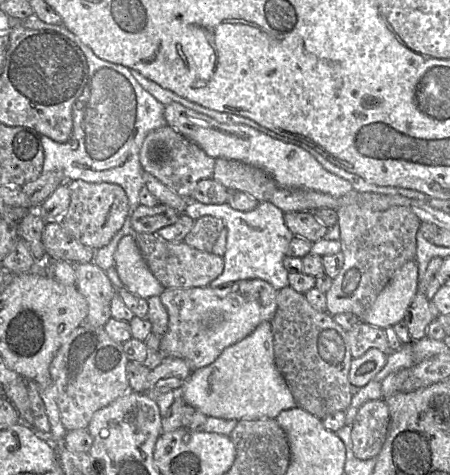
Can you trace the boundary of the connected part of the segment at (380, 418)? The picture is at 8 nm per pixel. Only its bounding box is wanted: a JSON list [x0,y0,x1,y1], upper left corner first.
[352,399,390,459]

